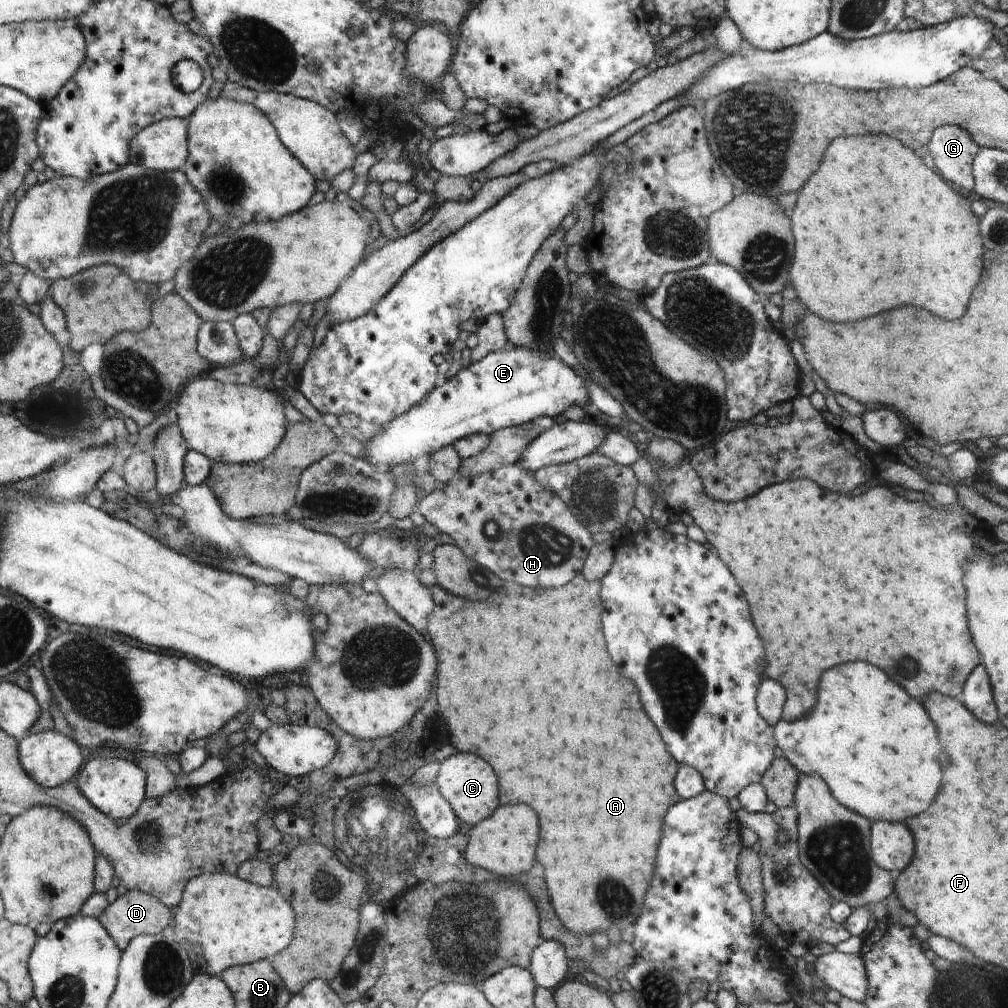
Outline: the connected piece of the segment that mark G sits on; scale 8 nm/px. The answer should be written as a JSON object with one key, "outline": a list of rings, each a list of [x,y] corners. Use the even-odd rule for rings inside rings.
{"outline":[[[944,125],[928,144],[936,170],[962,190],[975,188],[974,160],[981,147],[967,129]]]}

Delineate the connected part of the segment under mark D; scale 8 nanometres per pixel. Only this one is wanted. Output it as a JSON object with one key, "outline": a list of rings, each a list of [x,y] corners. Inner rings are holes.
{"outline":[[[128,891],[111,904],[100,920],[108,932],[111,933],[111,936],[118,942],[119,948],[124,952],[131,947],[132,940],[138,936],[144,934],[160,935],[168,926],[173,926],[175,916],[175,911],[168,908],[158,897],[141,891]]]}

